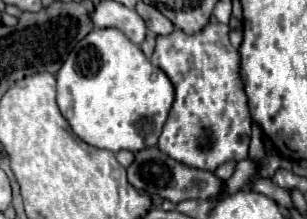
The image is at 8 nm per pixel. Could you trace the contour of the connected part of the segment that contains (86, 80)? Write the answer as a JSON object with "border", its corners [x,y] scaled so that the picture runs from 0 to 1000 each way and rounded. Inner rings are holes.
{"border":[[[306,128],[221,247],[182,356],[189,493],[280,658],[358,694],[450,694],[508,667],[567,466],[567,393],[391,137]]]}

